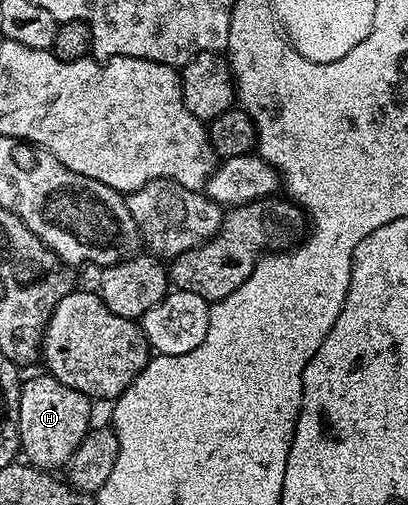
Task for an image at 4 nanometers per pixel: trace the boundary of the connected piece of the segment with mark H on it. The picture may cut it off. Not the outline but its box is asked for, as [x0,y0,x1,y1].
[20,375,92,470]

